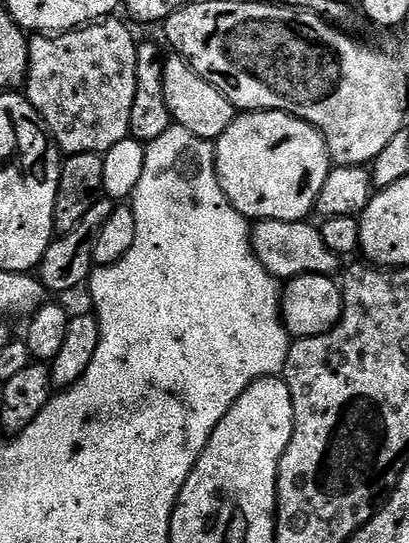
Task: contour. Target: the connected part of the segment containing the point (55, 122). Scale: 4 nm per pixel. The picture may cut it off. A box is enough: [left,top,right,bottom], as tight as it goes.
[22,16,138,156]

